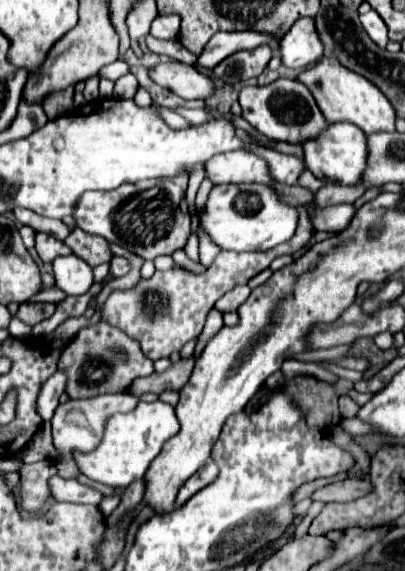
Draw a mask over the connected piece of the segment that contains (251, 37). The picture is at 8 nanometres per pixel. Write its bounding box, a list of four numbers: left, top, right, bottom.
[196,30,274,70]

